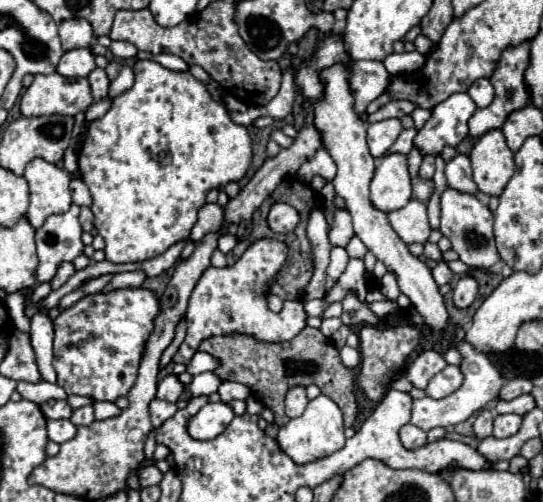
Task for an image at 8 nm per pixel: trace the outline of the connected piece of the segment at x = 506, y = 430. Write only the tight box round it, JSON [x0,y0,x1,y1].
[493,413,521,439]

